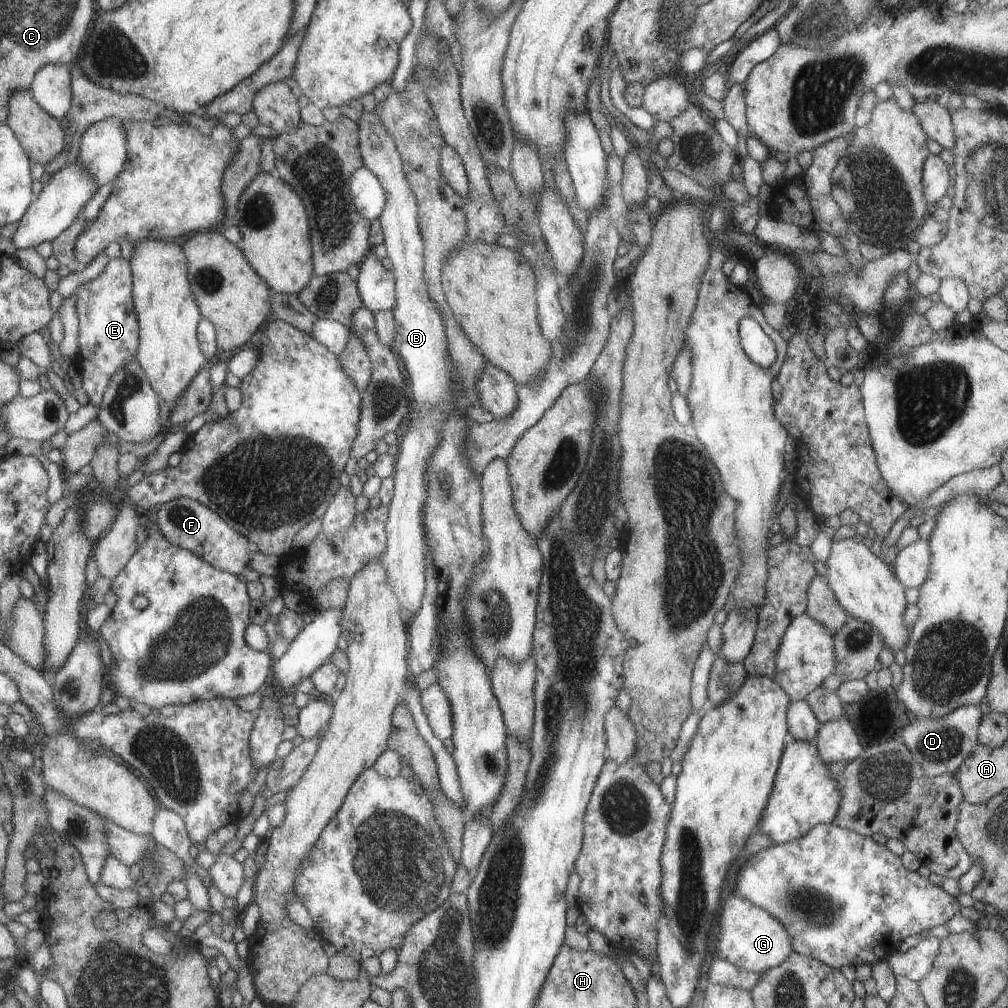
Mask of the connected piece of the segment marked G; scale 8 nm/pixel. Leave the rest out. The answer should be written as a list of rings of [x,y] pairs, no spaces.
[[[730,894],[723,900],[717,916],[716,953],[719,959],[745,970],[745,972],[763,972],[781,964],[791,952],[791,936],[779,920],[769,916],[763,908],[751,904],[745,898]]]

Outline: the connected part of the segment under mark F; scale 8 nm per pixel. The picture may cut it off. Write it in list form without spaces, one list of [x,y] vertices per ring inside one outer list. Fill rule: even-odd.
[[[177,497],[164,502],[157,510],[156,523],[159,532],[169,544],[195,554],[217,570],[224,570],[236,576],[246,571],[251,554],[257,551],[255,545],[235,530],[231,530],[212,509],[193,499]]]

